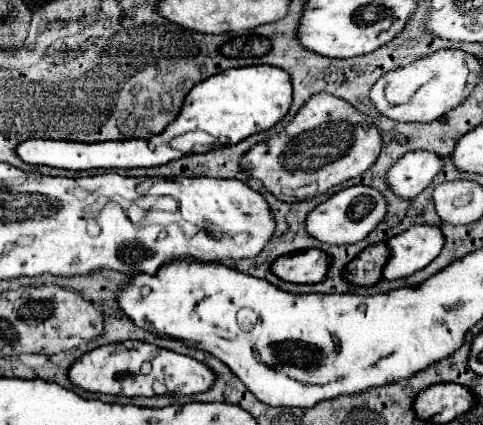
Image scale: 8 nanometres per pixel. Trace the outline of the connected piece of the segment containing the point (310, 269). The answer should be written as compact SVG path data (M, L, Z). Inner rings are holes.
M307 249L303 253L291 253L279 257L271 265L273 273L287 283L319 283L325 279L331 257L319 249Z

